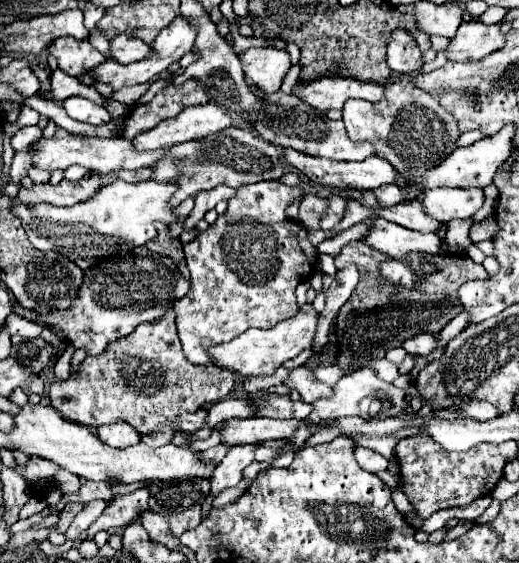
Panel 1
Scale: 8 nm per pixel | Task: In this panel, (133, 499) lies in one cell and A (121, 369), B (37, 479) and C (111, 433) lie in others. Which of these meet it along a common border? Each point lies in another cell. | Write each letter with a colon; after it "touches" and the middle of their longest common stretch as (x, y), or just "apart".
A: apart
B: apart
C: apart

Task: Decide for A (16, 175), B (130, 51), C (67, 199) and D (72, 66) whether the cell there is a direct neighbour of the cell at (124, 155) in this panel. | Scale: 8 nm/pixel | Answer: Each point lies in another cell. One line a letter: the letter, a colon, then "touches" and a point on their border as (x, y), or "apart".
A: touches (33, 154)
B: apart
C: touches (95, 172)
D: apart

